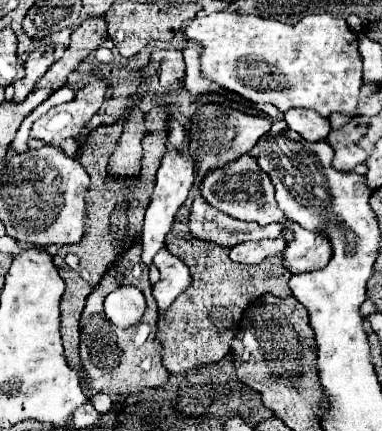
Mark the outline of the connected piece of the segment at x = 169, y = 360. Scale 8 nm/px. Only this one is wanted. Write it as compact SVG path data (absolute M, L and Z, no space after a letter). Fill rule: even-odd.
M185 205L179 207L173 227L167 233L165 239L165 247L177 255L191 271L193 281L189 285L187 291L183 291L167 311L163 311L163 315L159 317L157 323L157 343L163 347L161 349L161 359L163 359L163 367L169 373L183 373L189 371L197 365L203 363L217 363L221 361L229 351L231 351L231 341L237 335L237 327L241 323L241 315L245 313L245 309L249 307L249 303L253 303L255 299L259 299L265 293L273 293L275 297L289 297L293 295L289 291L289 277L291 271L285 271L283 265L283 255L271 255L267 259L263 259L263 263L259 265L243 265L243 263L233 263L229 259L229 247L221 247L217 243L205 243L203 239L197 239L195 235L191 235L189 231L189 209Z

